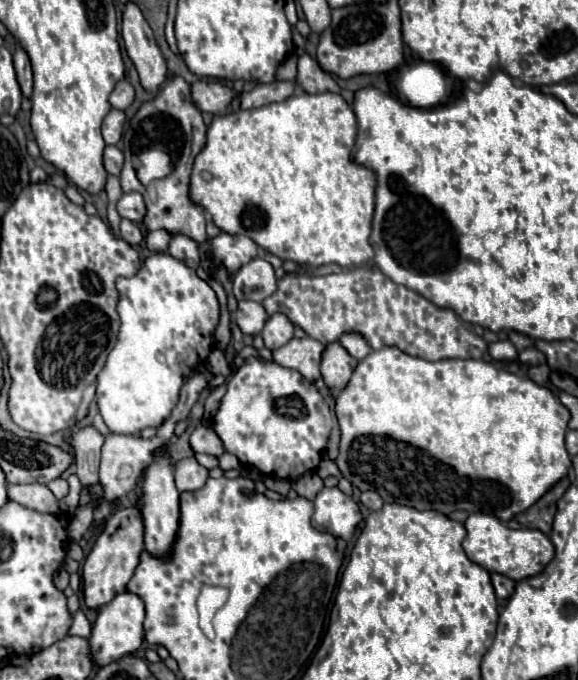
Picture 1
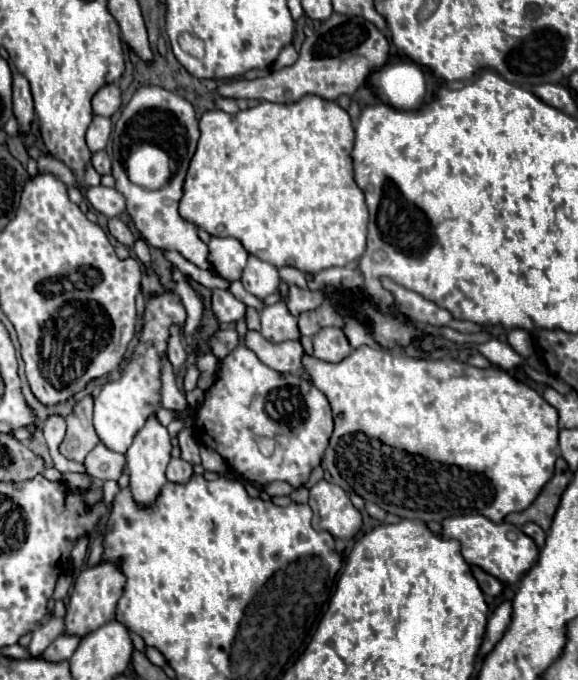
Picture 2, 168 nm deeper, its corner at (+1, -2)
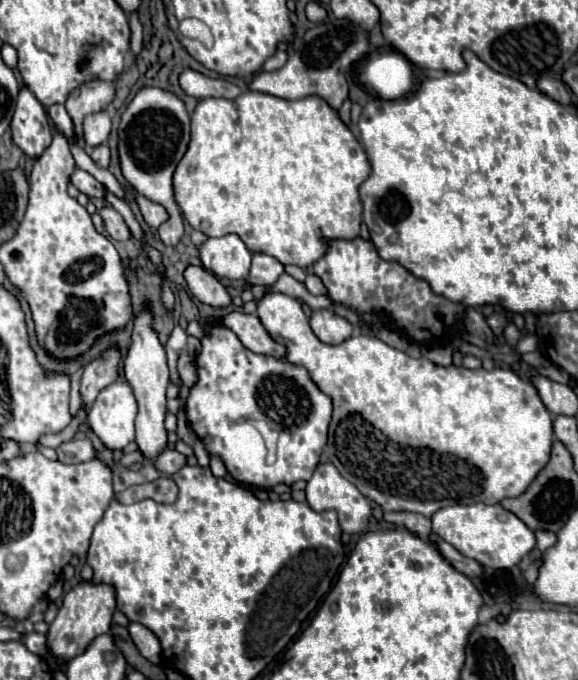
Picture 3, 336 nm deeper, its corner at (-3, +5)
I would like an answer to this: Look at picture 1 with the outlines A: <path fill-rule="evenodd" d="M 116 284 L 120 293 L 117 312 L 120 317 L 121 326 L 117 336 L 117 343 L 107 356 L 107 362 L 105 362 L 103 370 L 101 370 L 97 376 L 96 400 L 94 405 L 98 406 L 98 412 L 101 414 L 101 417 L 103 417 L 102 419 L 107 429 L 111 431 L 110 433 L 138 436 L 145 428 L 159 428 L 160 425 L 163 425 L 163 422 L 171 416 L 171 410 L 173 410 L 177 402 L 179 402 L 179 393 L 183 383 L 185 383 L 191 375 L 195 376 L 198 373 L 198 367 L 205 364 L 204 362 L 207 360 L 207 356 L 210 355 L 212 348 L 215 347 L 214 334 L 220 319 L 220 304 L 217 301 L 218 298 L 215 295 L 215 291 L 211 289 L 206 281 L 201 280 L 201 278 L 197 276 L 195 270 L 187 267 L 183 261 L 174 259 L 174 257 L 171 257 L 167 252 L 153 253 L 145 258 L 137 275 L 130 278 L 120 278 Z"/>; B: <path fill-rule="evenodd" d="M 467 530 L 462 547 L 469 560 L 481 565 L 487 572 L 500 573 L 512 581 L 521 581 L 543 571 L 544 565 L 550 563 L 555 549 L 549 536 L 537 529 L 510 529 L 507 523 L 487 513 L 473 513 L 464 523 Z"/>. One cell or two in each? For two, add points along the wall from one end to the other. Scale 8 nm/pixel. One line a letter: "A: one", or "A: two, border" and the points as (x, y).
A: one
B: one

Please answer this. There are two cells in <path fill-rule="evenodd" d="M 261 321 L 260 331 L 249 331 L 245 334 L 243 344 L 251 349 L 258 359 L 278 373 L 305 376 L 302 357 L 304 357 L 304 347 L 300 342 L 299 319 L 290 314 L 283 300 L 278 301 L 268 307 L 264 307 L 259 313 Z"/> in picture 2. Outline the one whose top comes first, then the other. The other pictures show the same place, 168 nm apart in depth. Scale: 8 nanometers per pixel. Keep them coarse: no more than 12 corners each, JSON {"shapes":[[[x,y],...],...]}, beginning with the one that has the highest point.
{"shapes":[[[283,300],[264,307],[259,332],[283,343],[301,337]],[[248,330],[243,344],[274,371],[306,375],[300,338],[267,341]]]}

